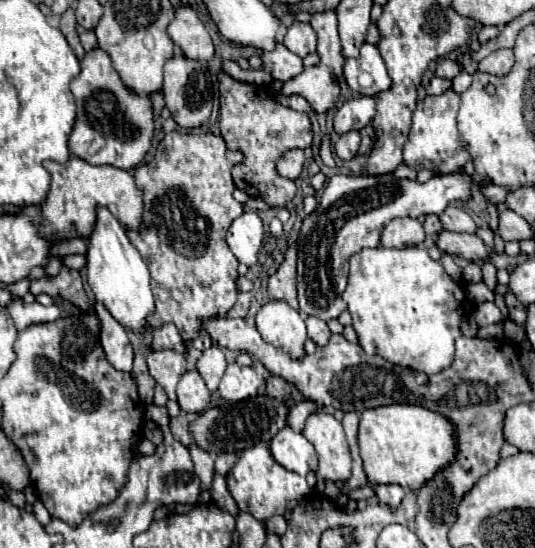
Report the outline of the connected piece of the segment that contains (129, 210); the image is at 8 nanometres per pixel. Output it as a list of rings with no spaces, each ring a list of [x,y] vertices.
[[[70,156],[68,162],[52,162],[46,160],[44,168],[52,176],[50,192],[46,202],[42,204],[44,224],[40,228],[42,236],[48,236],[52,240],[64,240],[64,238],[88,238],[90,230],[94,228],[94,214],[96,206],[106,206],[120,222],[128,228],[140,228],[142,226],[142,192],[136,188],[134,178],[126,170],[118,170],[114,166],[92,166],[86,160],[78,156]]]

